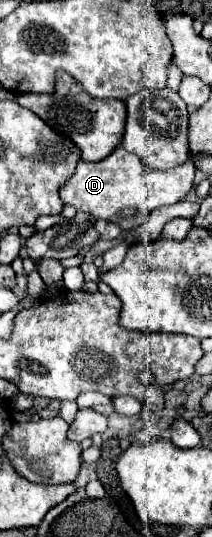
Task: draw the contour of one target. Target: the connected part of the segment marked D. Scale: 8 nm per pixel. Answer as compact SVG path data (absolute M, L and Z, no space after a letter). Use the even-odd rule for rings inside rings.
M116 147L112 155L98 163L80 161L76 173L60 187L60 199L64 205L74 205L78 211L88 211L96 215L96 219L108 219L118 223L124 229L136 229L144 223L144 219L162 205L174 205L182 201L192 185L194 185L194 163L182 163L182 167L172 167L164 171L152 171L136 159L136 155L124 151L124 147ZM122 209L134 209L136 215L122 217Z

